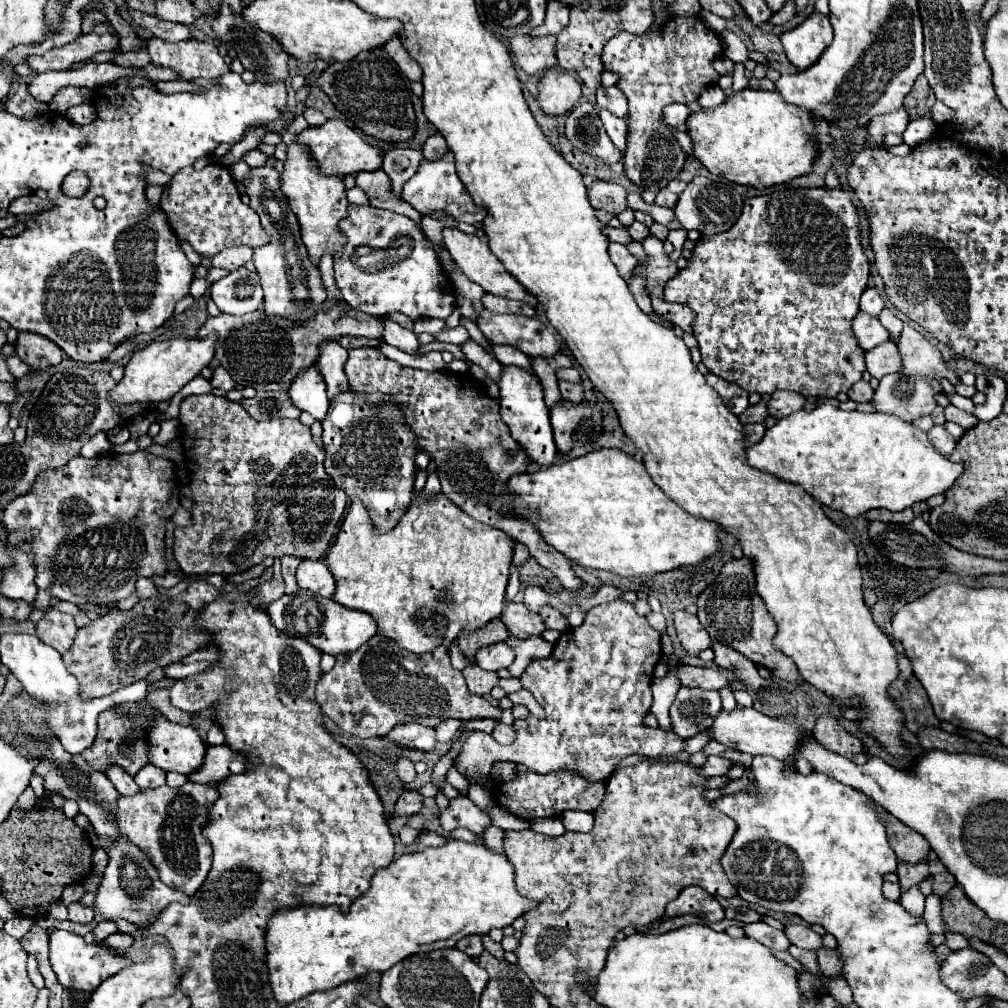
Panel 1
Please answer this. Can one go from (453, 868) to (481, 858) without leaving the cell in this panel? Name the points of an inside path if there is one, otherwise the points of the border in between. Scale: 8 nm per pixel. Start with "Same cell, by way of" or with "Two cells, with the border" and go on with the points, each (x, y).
Same cell, by way of (479, 855)

